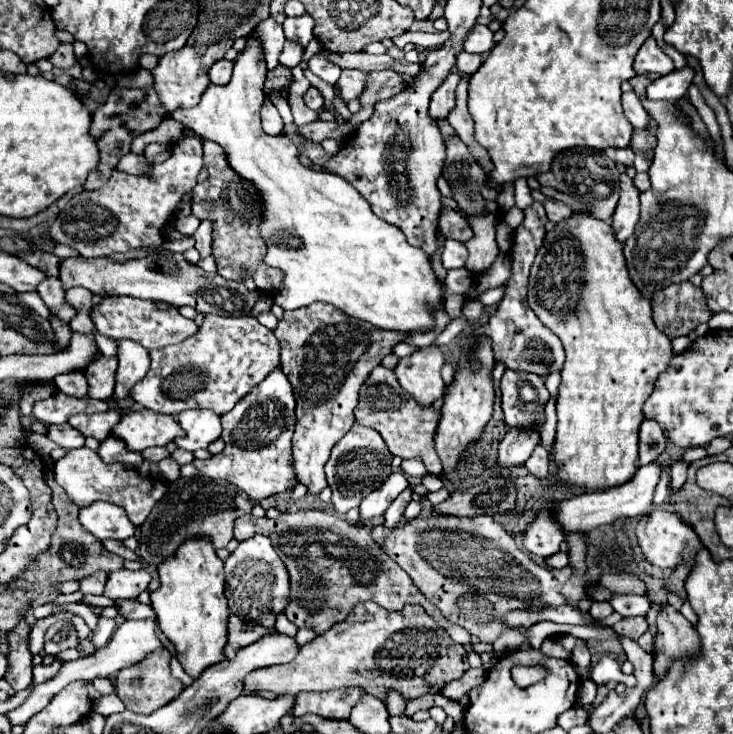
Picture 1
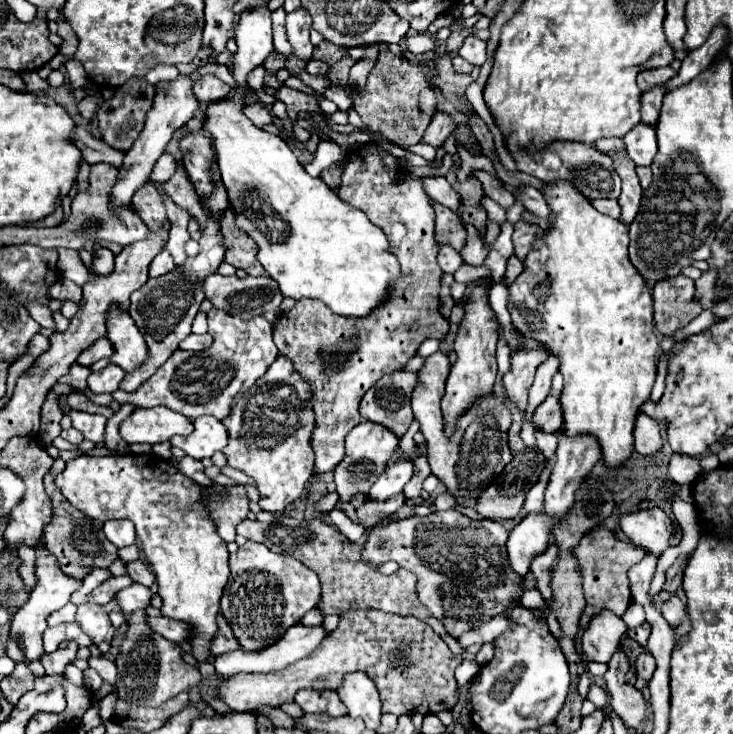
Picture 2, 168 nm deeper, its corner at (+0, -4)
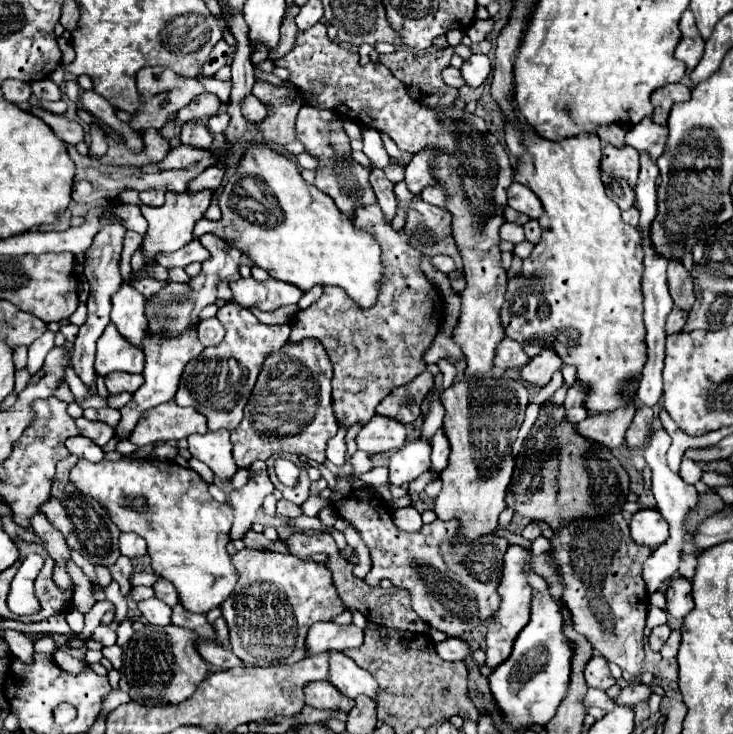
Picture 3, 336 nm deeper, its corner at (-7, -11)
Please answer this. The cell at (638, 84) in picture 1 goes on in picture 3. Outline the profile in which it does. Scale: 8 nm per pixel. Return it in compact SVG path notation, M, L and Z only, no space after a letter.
M646 116L646 120L638 122L626 134L628 146L650 152L650 156L654 156L654 160L658 160L658 156L664 152L666 140L668 140L668 128L662 124L656 124L652 120L652 116Z

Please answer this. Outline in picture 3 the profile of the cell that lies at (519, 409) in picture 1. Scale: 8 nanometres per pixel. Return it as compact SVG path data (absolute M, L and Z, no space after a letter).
M544 348L538 356L534 356L526 366L520 368L518 380L530 386L544 386L550 382L552 374L560 370L562 362L558 360L556 352L550 352L550 348Z

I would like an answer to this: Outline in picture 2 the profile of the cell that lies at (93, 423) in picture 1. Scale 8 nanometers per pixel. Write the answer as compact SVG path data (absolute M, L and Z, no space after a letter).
M69 411L69 417L73 421L73 427L79 429L85 439L89 439L93 443L103 441L105 423L107 423L107 419L103 415L91 415L91 413L83 413L83 411Z

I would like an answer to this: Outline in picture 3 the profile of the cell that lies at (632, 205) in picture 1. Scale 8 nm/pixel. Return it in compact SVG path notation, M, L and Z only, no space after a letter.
M604 146L602 154L604 156L602 156L602 162L600 162L600 168L610 172L612 176L624 178L630 184L630 188L636 188L638 170L640 170L638 152L630 146L624 146L622 150L612 148L612 146Z

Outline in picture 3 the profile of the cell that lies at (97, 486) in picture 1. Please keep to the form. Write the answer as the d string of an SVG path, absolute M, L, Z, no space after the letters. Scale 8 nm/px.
M80 458L70 470L70 482L76 486L78 492L98 500L120 532L136 532L146 540L152 570L160 578L174 584L178 600L186 610L208 614L230 596L238 582L238 572L230 562L230 554L226 552L234 510L230 508L230 504L218 504L210 496L208 484L194 470L182 468L172 460L102 460L98 464L92 464Z

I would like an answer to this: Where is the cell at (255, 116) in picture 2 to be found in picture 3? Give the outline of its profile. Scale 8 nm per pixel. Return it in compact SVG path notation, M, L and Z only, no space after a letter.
M250 96L250 100L246 100L246 104L242 104L242 114L246 116L248 122L260 124L266 118L266 106L262 102L258 102L254 96Z

